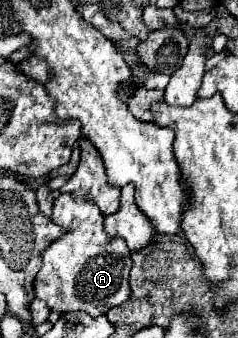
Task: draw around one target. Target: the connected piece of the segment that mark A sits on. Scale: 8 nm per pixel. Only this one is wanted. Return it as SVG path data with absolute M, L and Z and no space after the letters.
M61 193L55 199L51 221L67 229L67 235L45 249L43 265L33 281L35 299L45 301L47 307L57 313L85 311L91 317L105 315L111 307L123 305L131 297L131 251L121 237L107 237L97 205L87 197Z

